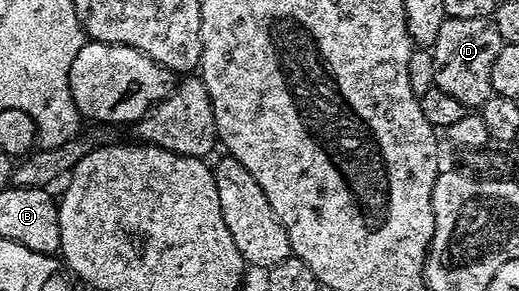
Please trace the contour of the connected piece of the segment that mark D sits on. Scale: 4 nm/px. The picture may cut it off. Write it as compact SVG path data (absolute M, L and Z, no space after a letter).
M447 17L437 30L435 43L430 45L434 87L445 90L457 102L469 110L482 109L483 103L493 94L493 62L503 49L503 39L497 30L494 19Z

